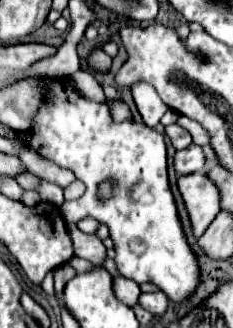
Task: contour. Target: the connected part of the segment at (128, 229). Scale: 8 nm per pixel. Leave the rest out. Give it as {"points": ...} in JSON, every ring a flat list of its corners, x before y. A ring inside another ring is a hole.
{"points":[[45,79,47,91,45,101,39,107,39,111,33,115,31,127,27,131,19,131,17,139,27,149,35,151,39,157,49,159,57,163,59,167,65,167,75,173,79,181,85,183,87,191,77,201,65,201,61,205,61,213,67,223,77,223,83,217,93,217,109,227,111,239,115,243,115,263,119,271,133,279,135,283,155,283,171,301,179,303,185,301,199,285,199,263,193,255,191,247,185,241,181,221,177,215,177,207,173,201,173,193,169,189,167,179,167,153,165,153,165,141,163,135,155,129,137,123,133,119,111,123,109,109,103,103,95,103,87,97,83,97,69,79],[105,181,111,181,111,199,99,199,97,187]]}

